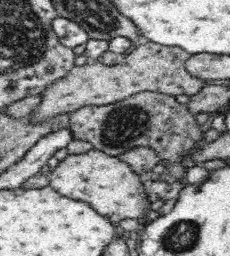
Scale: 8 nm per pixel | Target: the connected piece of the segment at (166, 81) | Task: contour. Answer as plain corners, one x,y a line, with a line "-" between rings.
148,40
136,48
128,59
118,65
105,66
90,61
85,66
76,66
63,77
53,80
39,94
39,103
28,114
31,124
44,122
58,114
70,114
84,106
104,106
120,102
133,94
158,92
166,96
195,95
204,86
204,80
186,73
186,60
190,54
176,46
162,46

